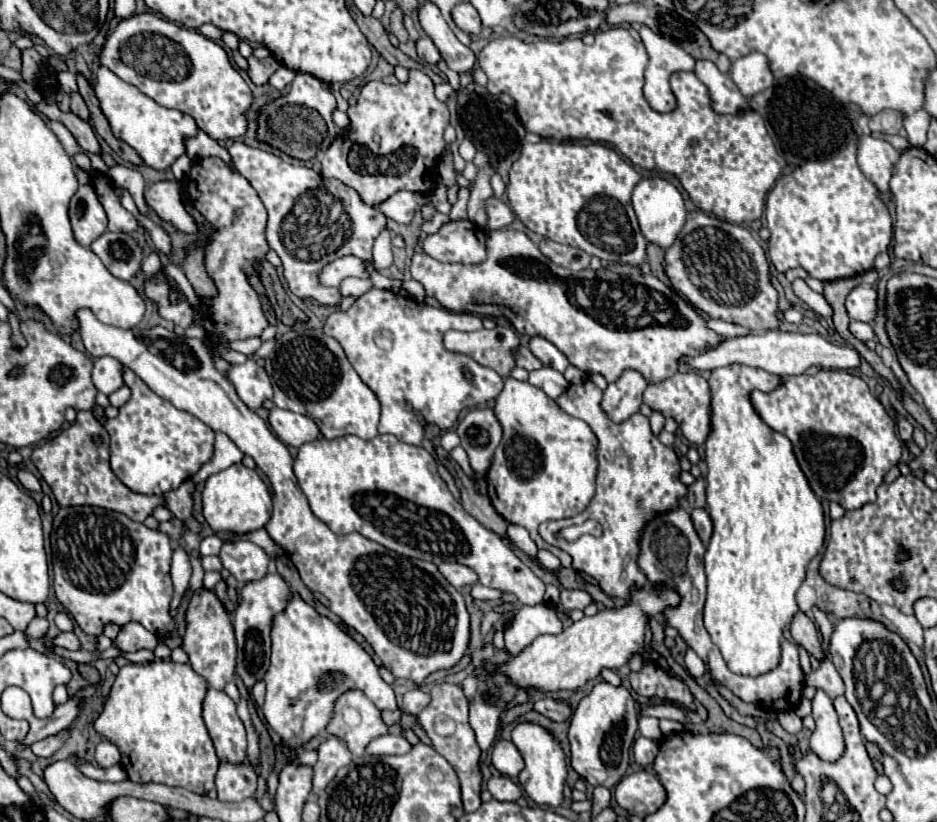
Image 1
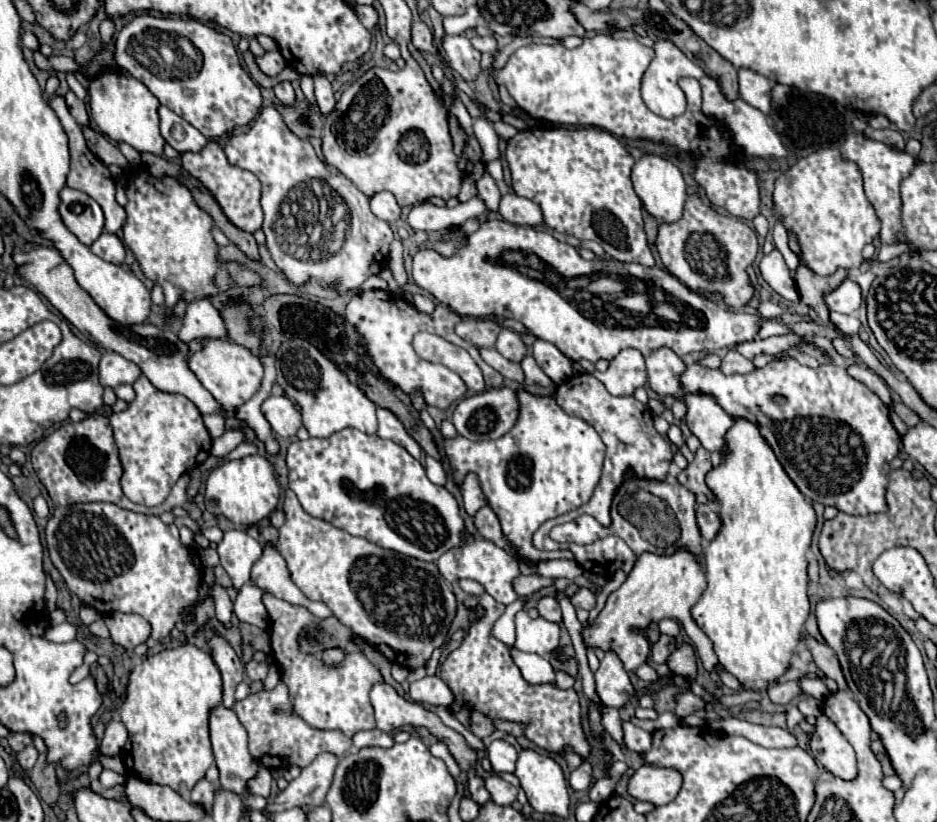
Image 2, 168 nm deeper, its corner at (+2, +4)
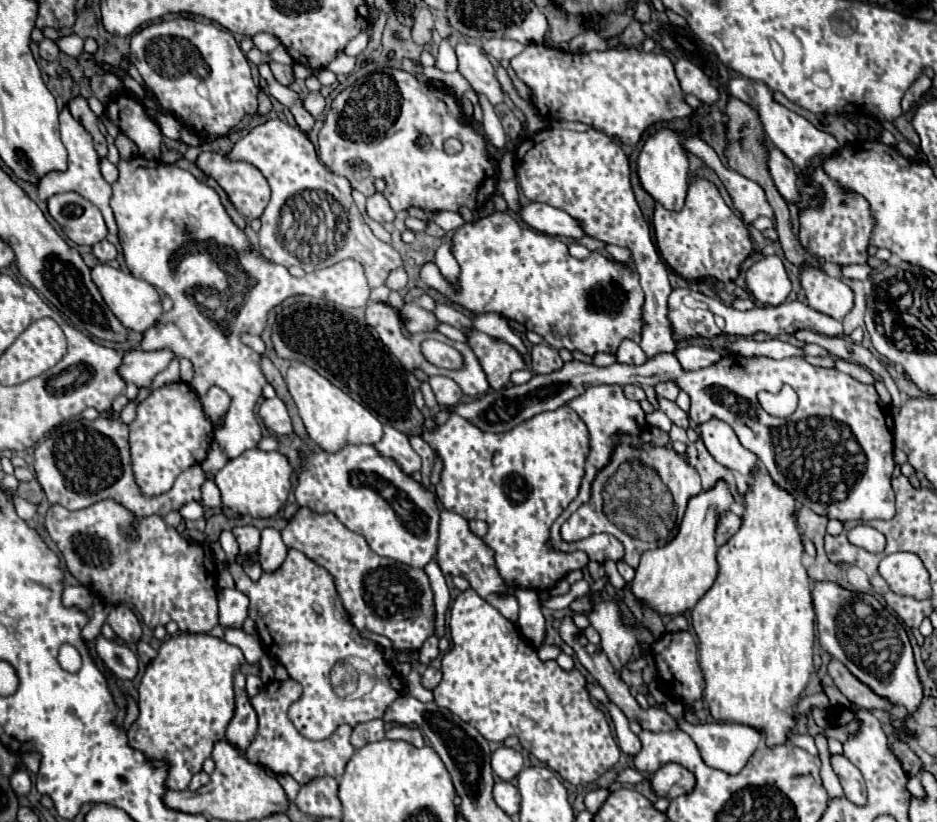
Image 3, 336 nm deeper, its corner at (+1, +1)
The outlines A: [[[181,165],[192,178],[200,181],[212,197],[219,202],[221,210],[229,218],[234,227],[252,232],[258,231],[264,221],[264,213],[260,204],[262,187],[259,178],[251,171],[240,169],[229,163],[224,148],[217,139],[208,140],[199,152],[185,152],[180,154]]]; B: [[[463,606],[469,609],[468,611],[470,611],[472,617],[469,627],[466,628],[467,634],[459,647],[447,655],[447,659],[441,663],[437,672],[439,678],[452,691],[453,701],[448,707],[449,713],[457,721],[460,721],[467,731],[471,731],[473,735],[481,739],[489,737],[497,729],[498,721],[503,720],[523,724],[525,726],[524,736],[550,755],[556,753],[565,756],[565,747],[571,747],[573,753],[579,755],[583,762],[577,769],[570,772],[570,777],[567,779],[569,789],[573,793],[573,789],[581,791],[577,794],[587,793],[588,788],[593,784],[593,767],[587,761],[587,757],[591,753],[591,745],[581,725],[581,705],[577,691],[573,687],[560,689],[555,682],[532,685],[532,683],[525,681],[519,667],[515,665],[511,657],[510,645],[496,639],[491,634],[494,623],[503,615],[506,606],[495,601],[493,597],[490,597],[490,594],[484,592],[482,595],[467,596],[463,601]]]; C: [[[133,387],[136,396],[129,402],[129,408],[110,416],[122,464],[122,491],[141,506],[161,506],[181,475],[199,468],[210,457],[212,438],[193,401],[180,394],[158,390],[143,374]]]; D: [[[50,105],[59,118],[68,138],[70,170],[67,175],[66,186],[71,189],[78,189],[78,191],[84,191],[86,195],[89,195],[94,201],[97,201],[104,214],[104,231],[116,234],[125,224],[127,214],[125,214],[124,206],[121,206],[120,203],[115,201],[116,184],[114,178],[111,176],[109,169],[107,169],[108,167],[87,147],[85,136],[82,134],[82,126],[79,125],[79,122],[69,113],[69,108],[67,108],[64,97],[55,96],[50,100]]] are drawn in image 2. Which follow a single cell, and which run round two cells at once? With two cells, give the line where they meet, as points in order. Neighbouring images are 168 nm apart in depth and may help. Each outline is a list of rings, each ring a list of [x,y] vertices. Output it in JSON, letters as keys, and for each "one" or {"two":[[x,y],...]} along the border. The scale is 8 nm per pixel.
{"A":"one","B":"one","C":"one","D":"one"}

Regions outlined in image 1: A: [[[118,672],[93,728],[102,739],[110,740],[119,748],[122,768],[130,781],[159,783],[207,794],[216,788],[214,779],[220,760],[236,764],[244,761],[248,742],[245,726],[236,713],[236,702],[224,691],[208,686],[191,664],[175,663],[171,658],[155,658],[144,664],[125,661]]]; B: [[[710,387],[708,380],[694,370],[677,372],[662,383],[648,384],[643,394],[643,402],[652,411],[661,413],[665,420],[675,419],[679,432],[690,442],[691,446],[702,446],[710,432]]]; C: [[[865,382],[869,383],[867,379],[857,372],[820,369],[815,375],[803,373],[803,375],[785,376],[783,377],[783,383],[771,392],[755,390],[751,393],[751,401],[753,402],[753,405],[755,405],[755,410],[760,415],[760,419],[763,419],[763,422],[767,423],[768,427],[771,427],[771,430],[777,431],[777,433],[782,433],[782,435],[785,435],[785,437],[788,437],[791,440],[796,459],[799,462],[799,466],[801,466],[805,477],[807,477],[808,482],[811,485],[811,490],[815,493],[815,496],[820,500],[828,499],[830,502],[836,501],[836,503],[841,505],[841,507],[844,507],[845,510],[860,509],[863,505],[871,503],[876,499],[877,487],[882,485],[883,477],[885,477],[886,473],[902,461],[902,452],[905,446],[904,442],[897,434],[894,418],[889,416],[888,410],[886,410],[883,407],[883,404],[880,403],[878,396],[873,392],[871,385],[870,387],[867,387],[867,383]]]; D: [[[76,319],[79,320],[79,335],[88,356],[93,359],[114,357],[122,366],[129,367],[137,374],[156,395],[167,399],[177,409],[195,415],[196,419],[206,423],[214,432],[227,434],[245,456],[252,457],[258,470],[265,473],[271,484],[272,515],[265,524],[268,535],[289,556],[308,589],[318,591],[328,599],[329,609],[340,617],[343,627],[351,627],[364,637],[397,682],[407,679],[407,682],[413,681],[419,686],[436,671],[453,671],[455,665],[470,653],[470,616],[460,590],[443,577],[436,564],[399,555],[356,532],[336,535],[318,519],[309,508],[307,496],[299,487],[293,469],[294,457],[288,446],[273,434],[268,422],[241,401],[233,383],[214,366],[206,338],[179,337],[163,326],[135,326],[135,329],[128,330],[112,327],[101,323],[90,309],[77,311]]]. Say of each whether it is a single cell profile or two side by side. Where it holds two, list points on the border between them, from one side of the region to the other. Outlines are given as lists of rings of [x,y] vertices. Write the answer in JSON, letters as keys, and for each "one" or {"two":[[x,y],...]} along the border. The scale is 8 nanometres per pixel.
{"A":{"two":[[208,686],[201,704],[201,715],[216,755],[220,759]]},"B":"one","C":"one","D":"one"}

